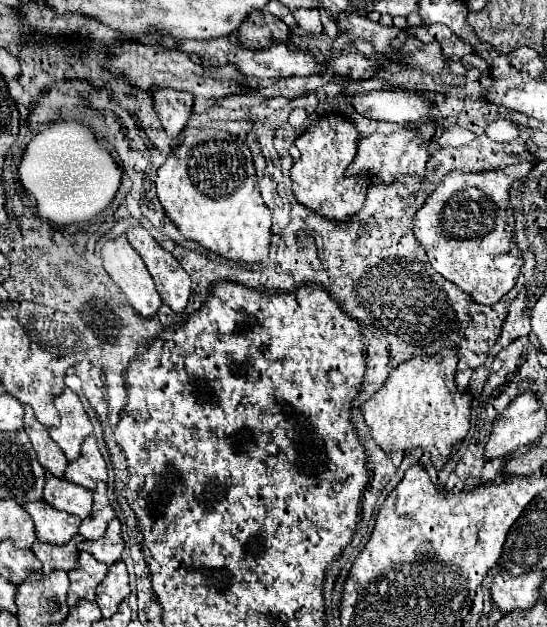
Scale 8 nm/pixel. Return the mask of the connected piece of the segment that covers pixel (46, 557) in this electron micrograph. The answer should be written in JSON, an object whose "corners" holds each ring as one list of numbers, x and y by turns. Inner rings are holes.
{"corners":[[75,535,67,545,61,545,61,547,37,541,31,547,31,551,43,563,43,573,53,573,53,571,69,573,71,569,79,567,79,551,77,551,79,541,83,541,83,537,79,535]]}

